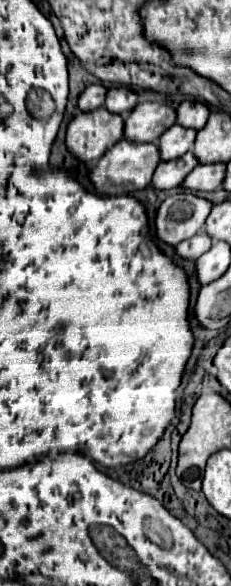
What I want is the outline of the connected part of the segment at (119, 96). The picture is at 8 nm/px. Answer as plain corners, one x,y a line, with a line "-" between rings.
115,86
115,88
107,90
105,106
109,112
117,112
121,116
127,116
129,110
133,110
133,106
137,104
137,100
139,100
139,96
133,90
129,90
125,86

